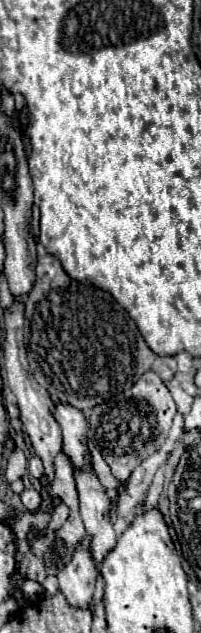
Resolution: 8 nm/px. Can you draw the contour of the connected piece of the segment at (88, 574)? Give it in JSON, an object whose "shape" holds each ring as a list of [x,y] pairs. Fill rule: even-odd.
{"shape":[[[85,535],[69,563],[57,573],[59,589],[73,607],[89,607],[97,581],[97,563],[91,555],[91,537]]]}

